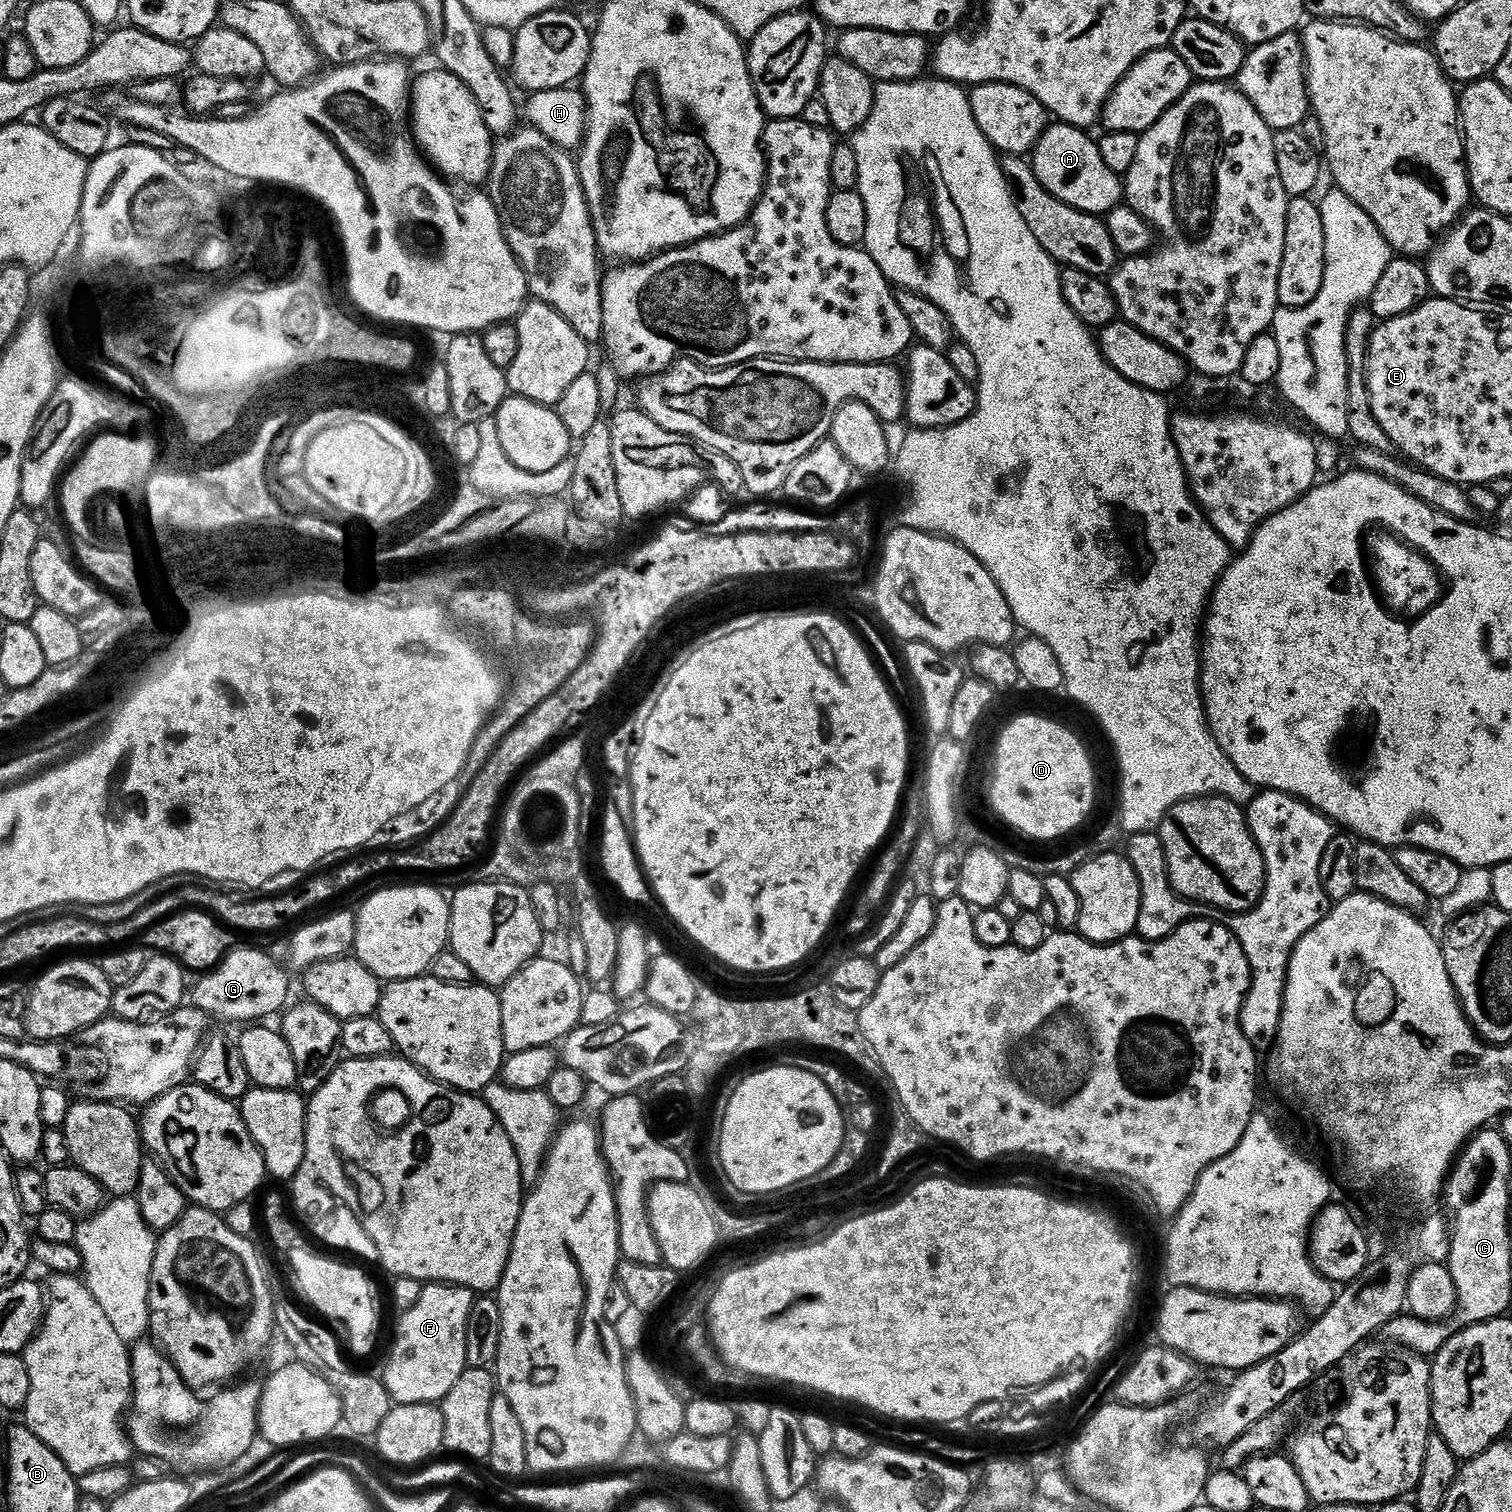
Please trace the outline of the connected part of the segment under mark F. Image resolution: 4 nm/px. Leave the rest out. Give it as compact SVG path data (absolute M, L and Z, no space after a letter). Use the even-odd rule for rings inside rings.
M428 1282L423 1285L421 1297L410 1310L400 1312L398 1318L400 1321L396 1324L396 1341L392 1344L392 1353L388 1356L388 1365L382 1371L382 1379L384 1385L388 1387L388 1392L392 1395L396 1404L435 1404L439 1405L446 1398L446 1394L450 1394L454 1382L458 1382L458 1378L462 1378L462 1374L468 1369L468 1323L472 1314L474 1305L474 1293L468 1288L458 1288L455 1284L441 1284L439 1282Z

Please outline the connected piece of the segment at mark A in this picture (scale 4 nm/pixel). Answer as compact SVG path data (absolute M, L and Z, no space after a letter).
M1053 123L1036 143L1030 163L1042 186L1046 186L1046 190L1062 202L1083 212L1107 214L1121 203L1124 186L1121 177L1115 176L1110 166L1102 162L1099 143L1088 136L1091 135L1083 128Z

